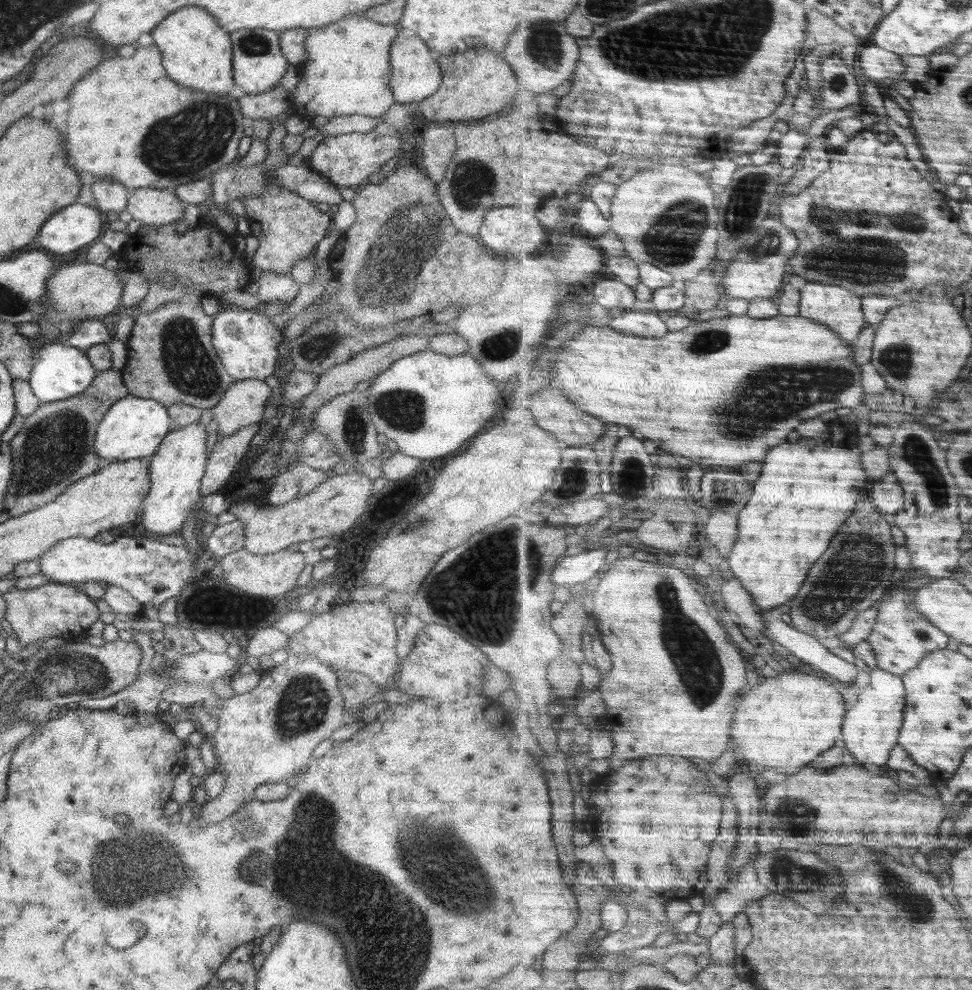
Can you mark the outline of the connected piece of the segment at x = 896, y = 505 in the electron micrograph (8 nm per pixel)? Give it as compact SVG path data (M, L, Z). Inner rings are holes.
M890 474L880 480L873 490L873 500L877 508L880 508L880 512L886 512L890 518L906 508L906 490L902 488L896 474Z

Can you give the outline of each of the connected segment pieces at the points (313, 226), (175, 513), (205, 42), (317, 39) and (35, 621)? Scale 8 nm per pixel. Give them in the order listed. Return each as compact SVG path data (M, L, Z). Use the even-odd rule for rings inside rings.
M266 186L264 192L242 198L246 206L251 236L258 239L258 250L252 261L263 272L289 274L294 264L312 258L320 241L333 228L331 215L321 212L311 201L282 186Z
M199 421L188 426L174 426L160 442L158 450L149 458L150 486L142 501L142 525L146 533L172 536L180 534L186 520L200 499L200 485L207 464L208 434Z
M180 8L152 30L153 44L162 54L162 66L176 84L198 90L210 96L235 96L238 94L233 79L232 42L230 33L212 20L202 8Z
M348 13L342 19L321 27L307 28L306 60L297 69L300 81L296 89L290 92L290 102L294 113L307 120L315 116L327 116L329 119L337 116L363 114L372 118L382 116L392 105L395 98L390 79L390 47L392 41L400 34L399 25L382 24L368 19L364 13Z
M50 582L34 587L34 589L12 587L2 594L2 597L6 599L4 618L10 622L22 648L30 644L43 645L46 636L60 637L69 633L74 639L78 639L87 634L90 625L96 622L101 615L97 602L73 585Z

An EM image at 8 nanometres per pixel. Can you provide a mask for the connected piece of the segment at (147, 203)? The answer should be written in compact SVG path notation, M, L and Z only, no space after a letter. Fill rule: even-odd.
M136 188L128 192L126 211L144 225L168 225L184 217L182 201L166 189Z

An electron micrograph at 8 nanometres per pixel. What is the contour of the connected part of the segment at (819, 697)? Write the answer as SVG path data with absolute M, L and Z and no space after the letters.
M792 669L772 678L761 676L759 684L744 696L736 710L732 724L732 752L740 760L738 763L748 764L754 774L766 772L766 768L798 774L822 752L830 750L838 736L842 736L848 704L827 676Z

